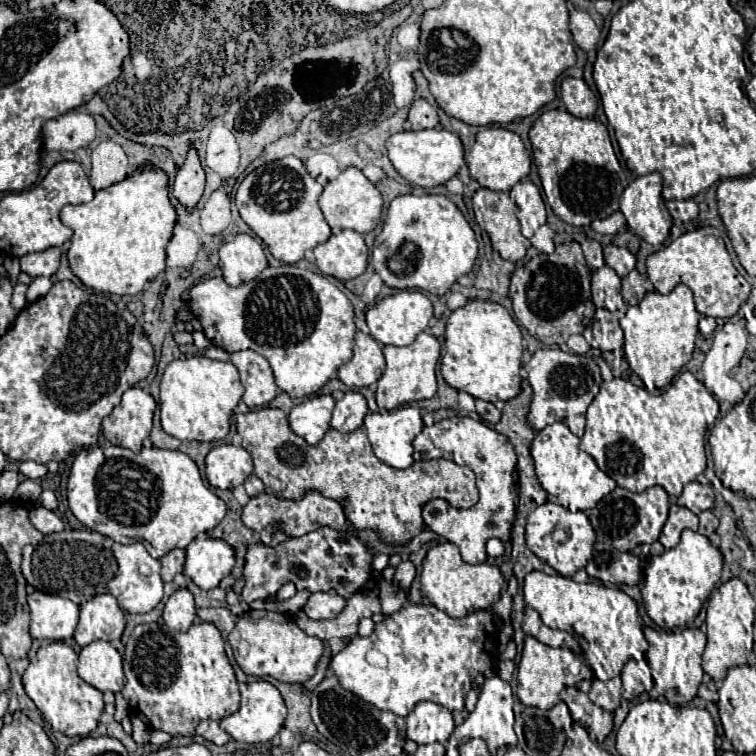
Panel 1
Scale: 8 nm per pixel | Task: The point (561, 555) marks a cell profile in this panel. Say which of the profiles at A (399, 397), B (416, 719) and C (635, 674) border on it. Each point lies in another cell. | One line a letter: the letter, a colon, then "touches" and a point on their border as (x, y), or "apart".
A: apart
B: apart
C: apart

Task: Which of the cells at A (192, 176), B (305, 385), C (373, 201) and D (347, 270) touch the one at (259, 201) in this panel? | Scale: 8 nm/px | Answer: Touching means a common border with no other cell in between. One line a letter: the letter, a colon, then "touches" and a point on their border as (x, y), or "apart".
A: apart
B: touches (291, 264)
C: touches (322, 211)
D: touches (322, 242)

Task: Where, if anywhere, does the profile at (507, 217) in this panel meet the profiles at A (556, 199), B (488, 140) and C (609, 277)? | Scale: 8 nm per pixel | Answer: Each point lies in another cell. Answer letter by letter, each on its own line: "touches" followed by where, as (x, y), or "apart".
A: apart
B: touches (494, 190)
C: apart

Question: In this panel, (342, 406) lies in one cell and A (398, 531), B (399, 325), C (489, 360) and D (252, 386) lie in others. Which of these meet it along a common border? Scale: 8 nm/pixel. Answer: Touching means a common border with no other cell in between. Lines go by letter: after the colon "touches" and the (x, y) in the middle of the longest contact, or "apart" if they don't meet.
A: touches (345, 432)
B: apart
C: apart
D: apart

